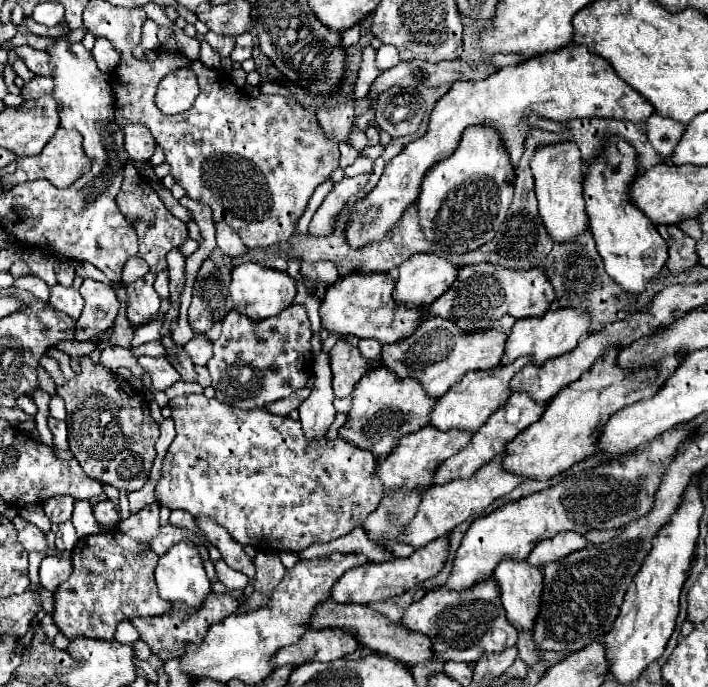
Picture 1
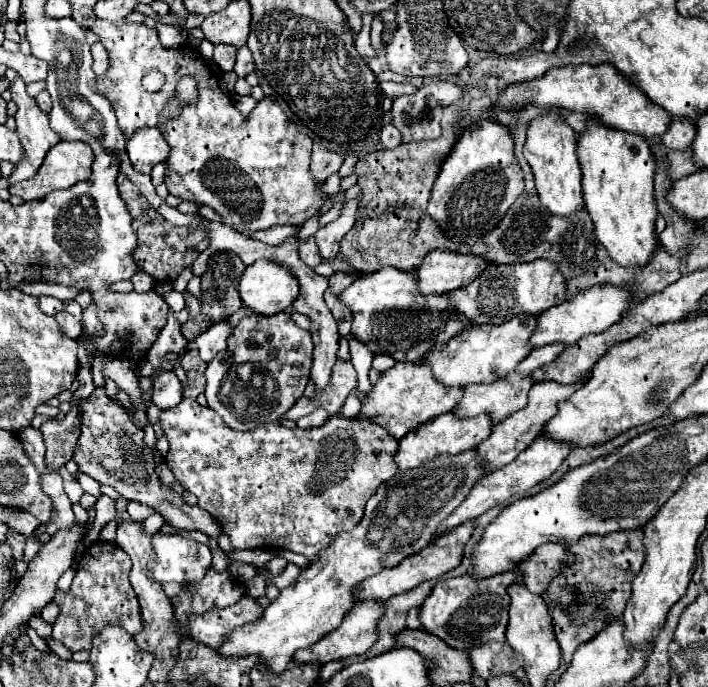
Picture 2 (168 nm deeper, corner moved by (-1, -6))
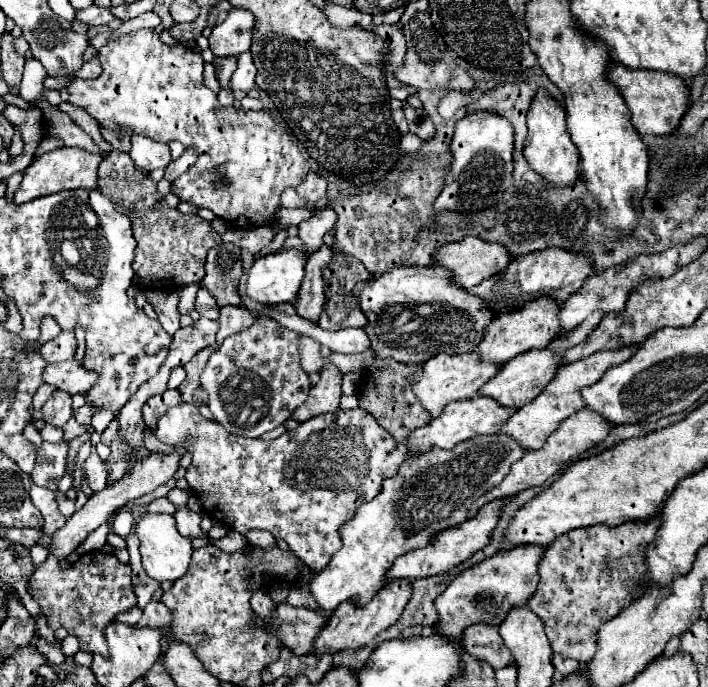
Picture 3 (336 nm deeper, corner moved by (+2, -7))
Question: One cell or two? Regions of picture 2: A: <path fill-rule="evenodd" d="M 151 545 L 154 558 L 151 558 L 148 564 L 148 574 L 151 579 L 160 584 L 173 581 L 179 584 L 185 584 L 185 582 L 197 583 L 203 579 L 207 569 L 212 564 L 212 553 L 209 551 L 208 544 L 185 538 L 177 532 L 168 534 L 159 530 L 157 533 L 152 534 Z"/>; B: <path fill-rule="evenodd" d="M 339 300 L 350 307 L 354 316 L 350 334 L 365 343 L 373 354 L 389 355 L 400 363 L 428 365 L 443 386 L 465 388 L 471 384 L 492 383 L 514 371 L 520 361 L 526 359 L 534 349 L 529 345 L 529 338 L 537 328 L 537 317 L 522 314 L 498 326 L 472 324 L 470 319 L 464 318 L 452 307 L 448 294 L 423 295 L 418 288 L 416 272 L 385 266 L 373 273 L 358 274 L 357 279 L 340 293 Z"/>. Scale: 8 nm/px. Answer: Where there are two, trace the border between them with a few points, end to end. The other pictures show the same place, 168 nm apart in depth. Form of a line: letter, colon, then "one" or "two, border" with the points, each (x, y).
A: one
B: two, border (472, 326), (465, 328), (445, 343), (433, 346), (423, 356), (421, 362)

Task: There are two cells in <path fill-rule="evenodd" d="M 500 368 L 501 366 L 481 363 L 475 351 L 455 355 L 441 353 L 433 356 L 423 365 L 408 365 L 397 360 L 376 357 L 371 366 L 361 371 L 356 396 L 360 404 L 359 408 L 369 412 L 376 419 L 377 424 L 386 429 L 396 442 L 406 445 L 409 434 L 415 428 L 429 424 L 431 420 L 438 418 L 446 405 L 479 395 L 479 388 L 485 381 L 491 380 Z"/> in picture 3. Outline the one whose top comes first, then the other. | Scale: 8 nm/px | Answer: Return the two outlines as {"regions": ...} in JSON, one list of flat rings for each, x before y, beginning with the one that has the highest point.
{"regions":[[[475,351,455,355,441,353,426,361,421,370,407,376,407,381,409,381,413,396,416,396,421,402,421,407,424,407,431,420,434,420,451,402,479,395,479,388,484,385,485,381,491,380,500,368,501,366,481,363]],[[376,357,369,367,361,371,357,397,359,408,366,410,376,419,377,424,386,429,399,444,407,444,409,434,418,427,429,424,428,411,421,407,421,402,413,396,407,376,421,370,422,365,408,365,393,359]]]}

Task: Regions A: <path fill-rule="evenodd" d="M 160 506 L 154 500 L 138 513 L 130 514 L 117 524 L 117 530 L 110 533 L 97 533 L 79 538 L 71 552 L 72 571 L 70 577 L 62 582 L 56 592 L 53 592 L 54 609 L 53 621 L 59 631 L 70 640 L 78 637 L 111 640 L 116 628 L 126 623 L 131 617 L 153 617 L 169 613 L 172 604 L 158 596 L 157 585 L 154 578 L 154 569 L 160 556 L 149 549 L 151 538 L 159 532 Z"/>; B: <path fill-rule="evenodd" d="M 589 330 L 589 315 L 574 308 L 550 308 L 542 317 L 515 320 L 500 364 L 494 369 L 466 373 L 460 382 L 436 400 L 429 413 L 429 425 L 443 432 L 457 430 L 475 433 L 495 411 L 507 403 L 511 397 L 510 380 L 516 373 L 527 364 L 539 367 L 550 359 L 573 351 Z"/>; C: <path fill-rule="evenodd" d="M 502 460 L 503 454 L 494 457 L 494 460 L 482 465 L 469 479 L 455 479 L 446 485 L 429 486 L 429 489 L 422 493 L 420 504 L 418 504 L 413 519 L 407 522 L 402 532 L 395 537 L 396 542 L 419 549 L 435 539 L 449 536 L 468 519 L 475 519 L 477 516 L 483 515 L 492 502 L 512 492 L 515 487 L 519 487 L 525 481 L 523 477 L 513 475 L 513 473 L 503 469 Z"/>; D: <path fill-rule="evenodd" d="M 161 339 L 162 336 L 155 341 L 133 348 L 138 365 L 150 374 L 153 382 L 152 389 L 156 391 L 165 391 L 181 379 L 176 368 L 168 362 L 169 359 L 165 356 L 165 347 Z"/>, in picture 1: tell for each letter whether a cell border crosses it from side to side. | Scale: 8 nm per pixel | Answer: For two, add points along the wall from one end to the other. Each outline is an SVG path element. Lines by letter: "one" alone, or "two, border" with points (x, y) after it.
A: two, border (117, 531), (121, 531), (137, 541), (141, 541), (147, 547)
B: two, border (529, 363), (528, 358), (522, 355), (510, 364), (499, 364)
C: one
D: two, border (164, 354), (142, 354), (136, 357)

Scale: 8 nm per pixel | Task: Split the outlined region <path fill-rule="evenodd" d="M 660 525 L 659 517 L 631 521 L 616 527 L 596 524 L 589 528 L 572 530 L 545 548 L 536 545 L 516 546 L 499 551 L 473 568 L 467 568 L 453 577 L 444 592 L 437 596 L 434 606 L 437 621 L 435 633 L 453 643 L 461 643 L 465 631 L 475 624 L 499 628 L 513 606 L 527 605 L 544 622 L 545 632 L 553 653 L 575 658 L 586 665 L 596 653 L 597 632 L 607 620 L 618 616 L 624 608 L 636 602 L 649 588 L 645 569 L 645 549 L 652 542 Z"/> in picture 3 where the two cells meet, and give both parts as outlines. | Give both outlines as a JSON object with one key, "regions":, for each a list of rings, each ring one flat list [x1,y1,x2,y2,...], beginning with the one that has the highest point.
{"regions":[[[658,516,616,527,596,524,589,528,572,530,544,548,543,557,538,565,537,590,533,593,532,599,528,600,527,606,544,622,553,653,575,658,582,666,590,661,593,653,596,653,597,632,600,626,618,616,649,588,645,569,645,549,655,537,658,525]],[[536,545,516,546,499,551,453,577,434,602,437,612,437,621,433,625,435,633,450,642,461,643,465,631,469,627,475,627,475,624,499,628,513,606,527,605,533,593,536,593,538,565,543,551,543,547]]]}

